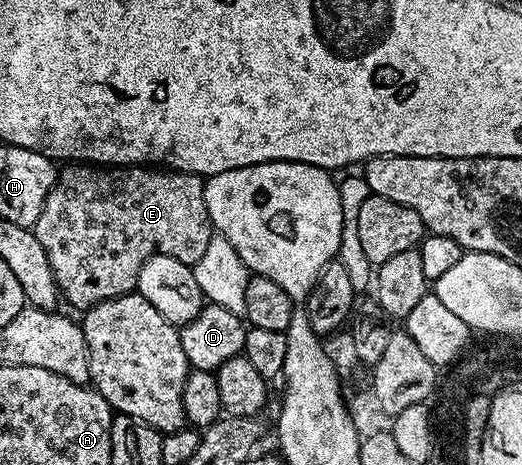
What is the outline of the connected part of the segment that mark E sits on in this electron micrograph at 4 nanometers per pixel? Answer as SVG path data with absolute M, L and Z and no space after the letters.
M66 165L59 170L58 180L52 185L48 197L44 201L44 209L40 209L40 217L34 222L33 233L47 253L48 263L51 265L59 296L66 299L74 307L79 307L79 312L85 313L90 308L100 305L109 299L115 299L121 295L129 295L137 288L140 269L153 255L167 255L176 257L176 261L187 265L193 265L204 257L208 250L208 241L216 233L210 226L208 209L204 205L204 189L206 188L203 176L189 175L187 171L171 171L169 169L151 169L146 165L131 165L128 167L115 167L113 165Z

